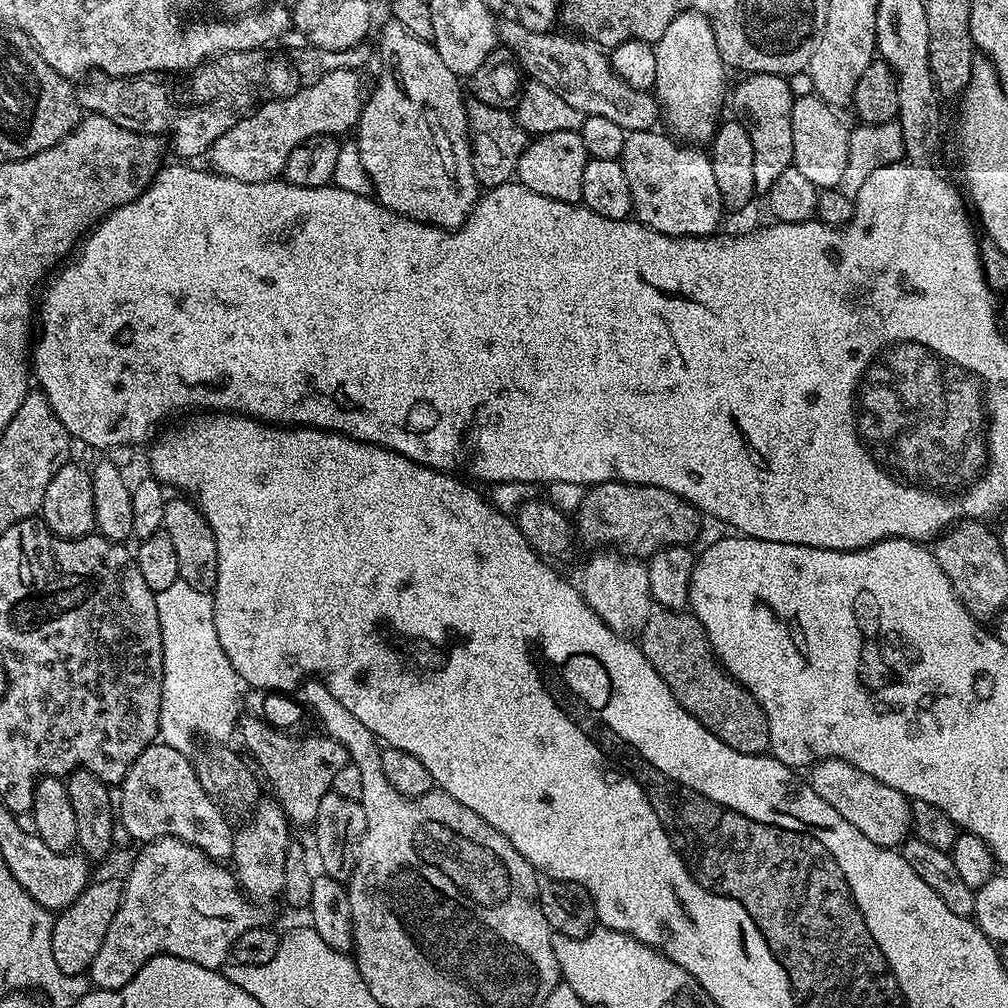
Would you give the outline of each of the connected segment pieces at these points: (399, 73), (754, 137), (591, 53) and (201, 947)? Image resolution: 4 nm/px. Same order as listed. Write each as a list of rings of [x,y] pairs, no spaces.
[[[385,20],[380,28],[380,69],[376,72],[376,85],[372,97],[363,101],[360,120],[354,129],[362,166],[372,183],[375,199],[383,208],[436,228],[459,228],[482,195],[472,165],[472,142],[464,109],[466,96],[460,93],[461,77],[442,62],[435,44],[414,38],[396,20]]]
[[[754,72],[740,78],[736,89],[730,92],[730,104],[735,119],[746,126],[746,134],[750,134],[750,143],[754,146],[754,186],[757,193],[767,194],[770,186],[782,175],[782,170],[793,167],[792,155],[792,101],[794,91],[787,79],[774,74]]]
[[[500,18],[496,21],[496,35],[499,43],[514,53],[516,61],[520,63],[521,73],[528,80],[542,82],[542,86],[554,90],[554,94],[558,94],[558,98],[562,98],[570,106],[574,106],[574,110],[581,112],[584,117],[597,116],[598,118],[610,118],[610,122],[618,122],[618,126],[622,126],[625,133],[646,132],[657,127],[662,116],[662,109],[655,95],[651,91],[643,92],[634,90],[634,86],[626,86],[626,82],[622,82],[622,78],[618,78],[618,74],[613,70],[611,59],[597,45],[587,39],[577,38],[575,35],[572,35],[573,37],[558,36],[554,30],[535,32],[522,26],[522,22],[515,18],[503,19]]]
[[[162,836],[159,840],[147,841],[141,848],[144,849],[137,854],[136,861],[132,864],[132,869],[123,877],[124,893],[122,894],[121,905],[118,906],[113,922],[110,923],[109,930],[106,931],[101,949],[94,955],[92,963],[86,971],[91,983],[100,990],[118,990],[122,986],[126,986],[126,982],[130,982],[130,978],[134,978],[134,974],[138,974],[141,966],[146,962],[150,962],[150,958],[154,958],[155,956],[177,956],[178,958],[186,958],[198,966],[206,966],[207,968],[217,970],[223,969],[224,965],[229,963],[230,957],[233,955],[236,939],[242,934],[246,934],[246,930],[259,928],[265,923],[264,912],[260,909],[263,907],[257,906],[244,895],[243,888],[236,881],[235,871],[231,867],[225,866],[219,860],[211,860],[206,853],[195,848],[193,844],[187,844],[185,840],[179,840],[173,836]]]

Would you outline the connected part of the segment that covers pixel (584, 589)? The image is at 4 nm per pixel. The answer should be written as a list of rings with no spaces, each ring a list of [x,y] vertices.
[[[616,550],[600,551],[604,552],[589,558],[584,573],[578,579],[580,597],[602,622],[606,622],[606,626],[610,626],[610,630],[614,630],[619,636],[635,637],[646,626],[654,611],[648,565],[643,559],[633,558]]]

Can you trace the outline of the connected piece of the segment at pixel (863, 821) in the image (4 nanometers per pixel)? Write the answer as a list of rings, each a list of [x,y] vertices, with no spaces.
[[[825,758],[811,765],[810,772],[814,794],[818,794],[822,802],[834,806],[834,810],[838,810],[838,814],[842,814],[842,818],[846,818],[854,830],[862,830],[870,842],[879,848],[895,849],[909,839],[912,832],[912,806],[908,797],[894,790],[894,786],[886,786],[886,782],[870,778],[870,774],[858,770],[850,762],[835,758]]]

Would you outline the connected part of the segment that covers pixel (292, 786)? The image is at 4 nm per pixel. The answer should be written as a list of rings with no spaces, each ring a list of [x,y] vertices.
[[[256,714],[241,715],[238,721],[238,736],[244,739],[248,747],[247,755],[254,761],[255,767],[262,773],[263,779],[272,783],[271,792],[279,801],[284,813],[293,825],[315,825],[318,806],[322,798],[332,791],[332,783],[342,766],[349,764],[348,751],[342,742],[333,736],[288,736],[287,731],[276,728],[261,720]]]

